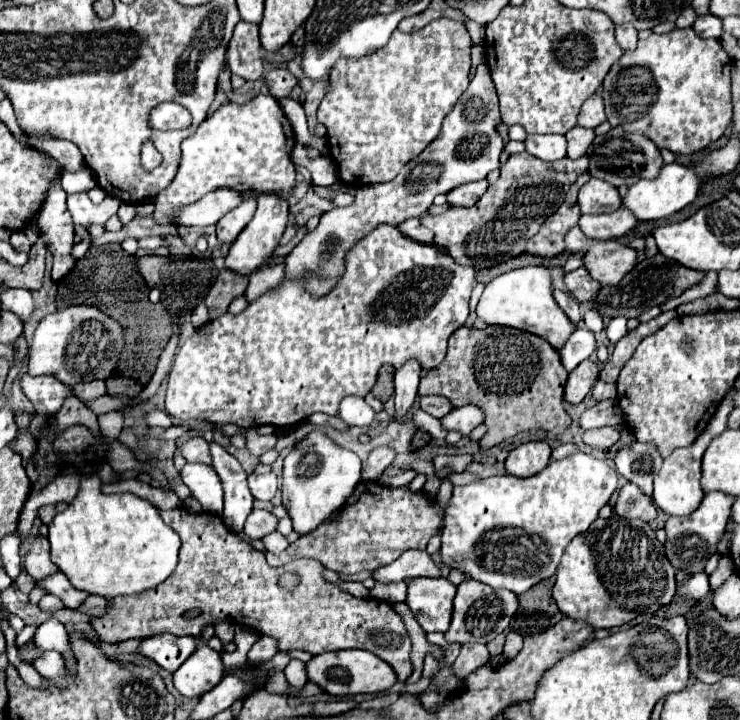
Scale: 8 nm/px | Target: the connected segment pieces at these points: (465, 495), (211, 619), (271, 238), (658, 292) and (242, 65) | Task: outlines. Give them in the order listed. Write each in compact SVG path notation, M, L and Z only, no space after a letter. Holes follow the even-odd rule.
M571 454L551 462L545 470L529 478L499 476L455 486L449 506L445 508L445 524L441 532L441 564L461 570L471 580L493 588L507 588L515 594L527 592L537 582L555 574L563 550L577 536L587 532L599 510L617 490L617 472L591 454Z
M179 506L175 510L161 510L161 518L181 538L179 564L161 586L135 596L117 596L111 600L113 606L109 606L105 618L93 618L91 624L103 642L151 638L165 632L199 636L207 624L227 620L229 616L239 626L277 638L279 650L305 650L317 656L323 652L361 648L383 658L397 672L399 682L411 676L411 638L401 616L389 602L375 598L361 600L323 580L323 566L317 560L293 560L281 568L269 566L265 554L239 540L235 532L227 532L227 526L217 514L191 514ZM285 572L299 576L293 592L279 586L279 576ZM189 610L199 610L201 614L187 620L185 612Z
M261 194L257 198L257 202L259 202L259 206L257 206L253 220L243 228L243 232L231 244L229 254L225 256L227 270L233 270L239 276L251 276L253 272L261 270L263 266L273 264L273 250L279 246L279 240L281 240L285 226L287 226L289 206L283 198L279 198L275 194Z
M657 254L653 258L645 258L643 262L639 262L617 286L601 288L601 292L595 298L595 308L607 318L613 318L613 316L637 318L641 312L645 312L653 306L661 306L669 298L679 298L685 290L699 284L703 280L703 276L705 276L703 272L685 268L685 266L665 258L663 254Z
M239 22L227 48L227 66L245 80L259 80L263 74L259 24Z

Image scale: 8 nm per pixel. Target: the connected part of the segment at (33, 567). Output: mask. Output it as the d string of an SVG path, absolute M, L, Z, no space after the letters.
M43 536L31 538L29 554L25 556L25 570L29 576L37 580L45 580L47 576L57 572L57 566L49 560L49 540Z

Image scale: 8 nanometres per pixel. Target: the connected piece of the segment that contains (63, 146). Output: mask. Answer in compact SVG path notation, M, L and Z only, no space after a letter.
M27 136L27 140L37 150L47 152L51 158L55 158L63 172L77 172L85 166L79 148L69 140L61 140L61 138L53 138L53 136L41 136L41 138Z

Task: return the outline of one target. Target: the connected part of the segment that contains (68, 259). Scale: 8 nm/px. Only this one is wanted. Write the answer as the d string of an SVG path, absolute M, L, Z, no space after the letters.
M53 180L47 192L47 200L37 216L37 226L41 232L41 240L45 242L47 250L53 254L53 280L63 278L75 264L71 256L73 248L73 220L67 214L65 206L65 192L61 188L61 180Z

